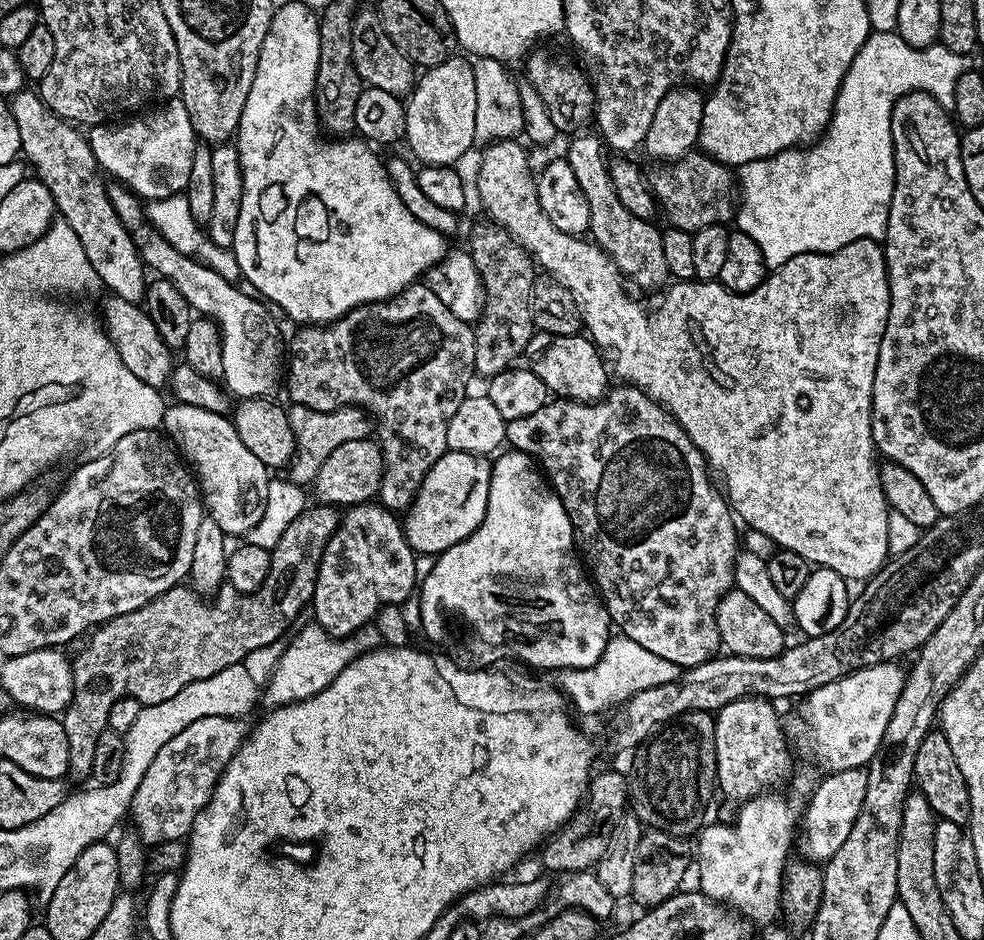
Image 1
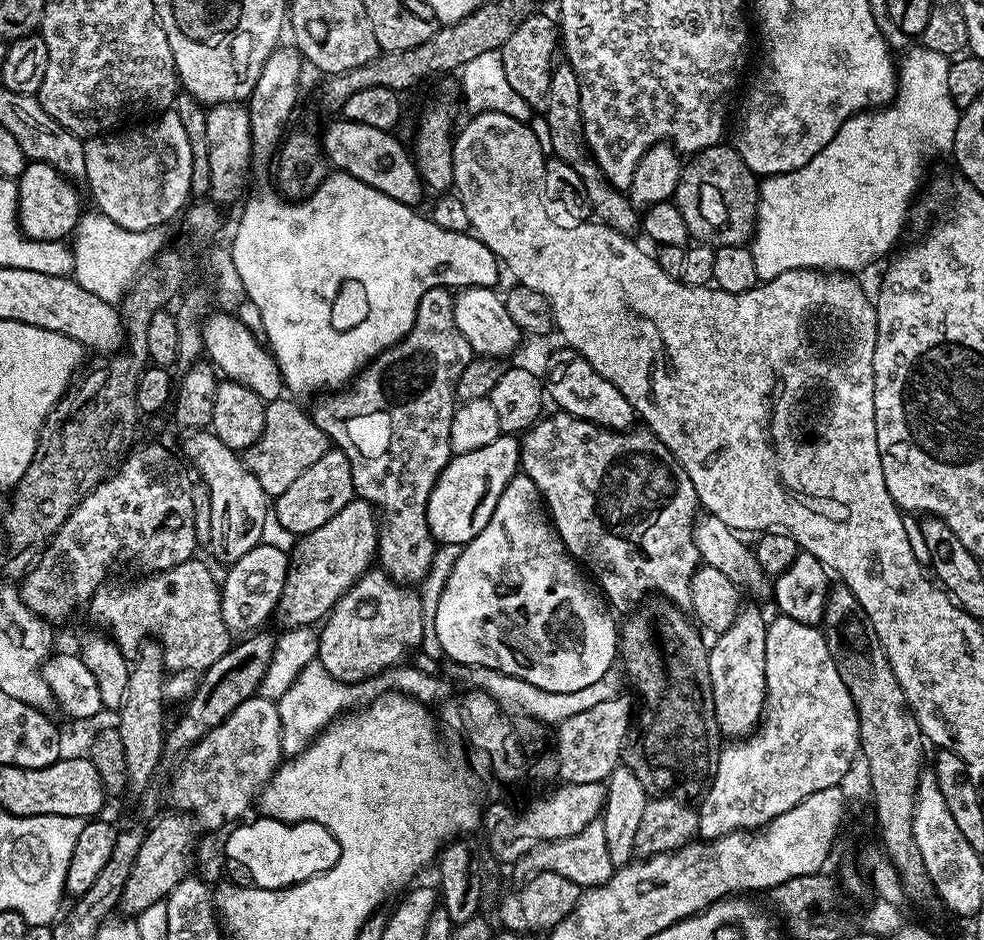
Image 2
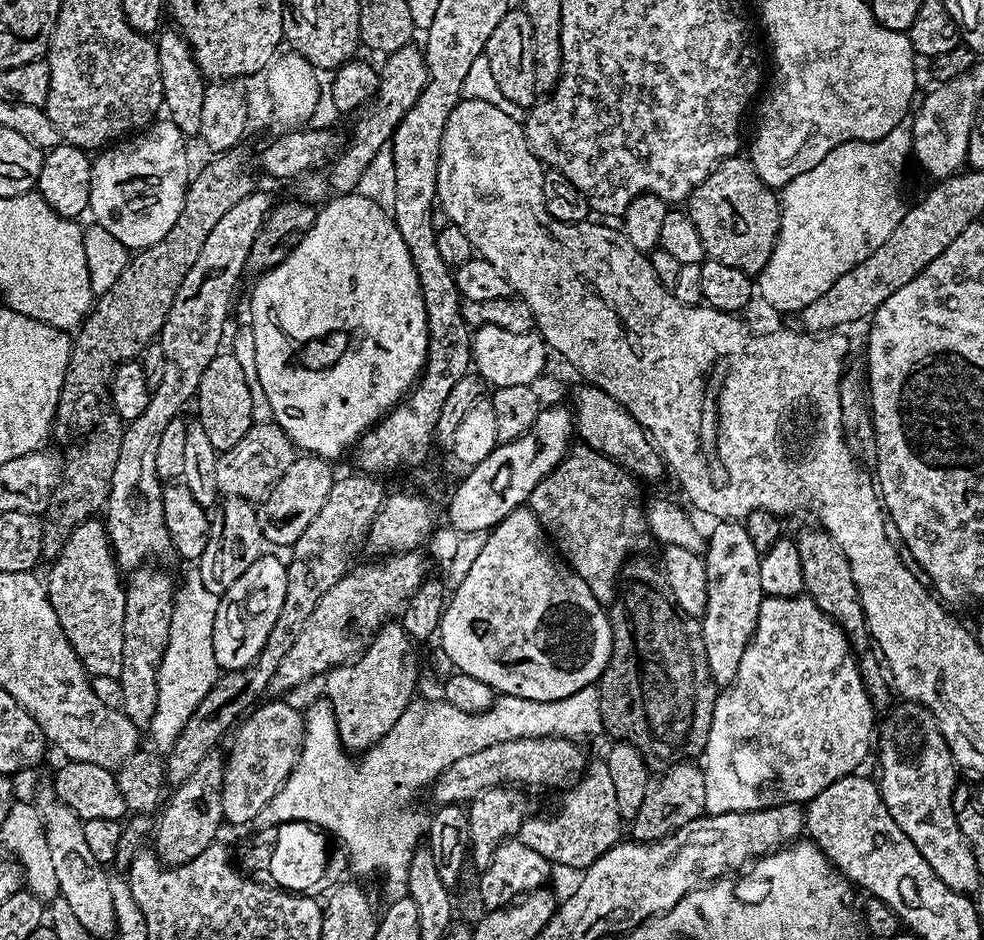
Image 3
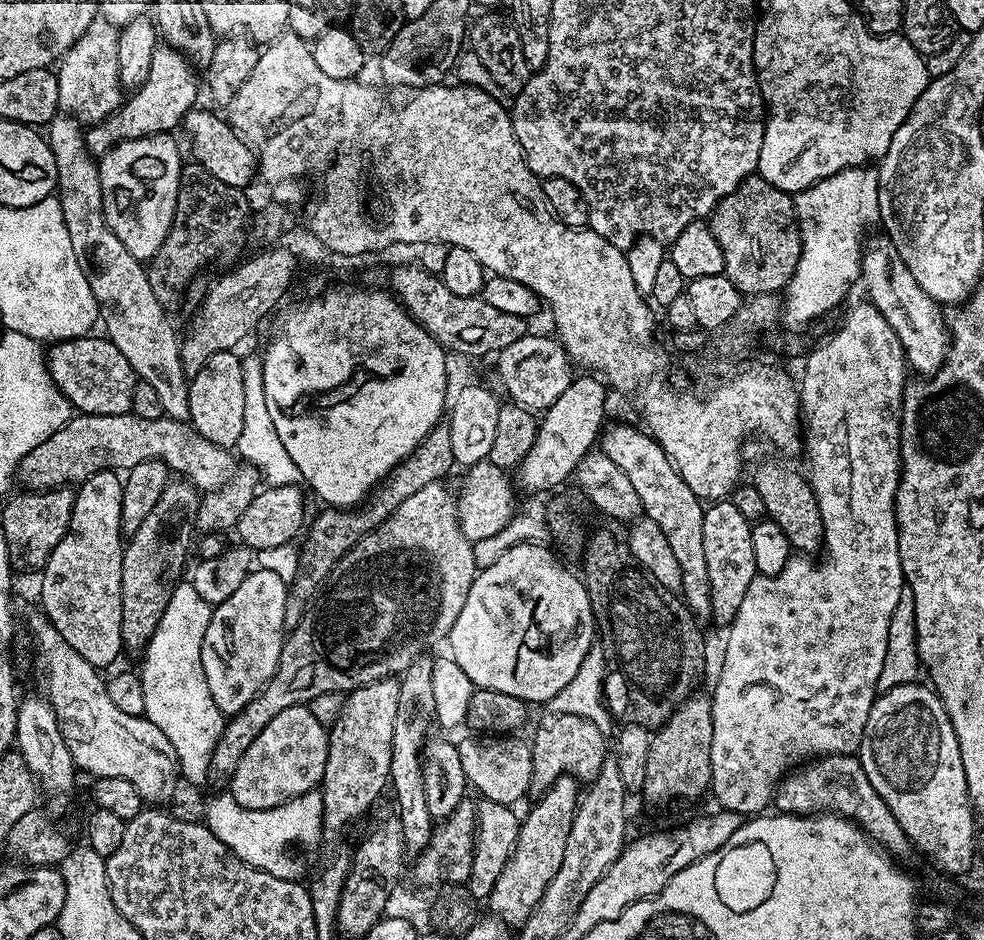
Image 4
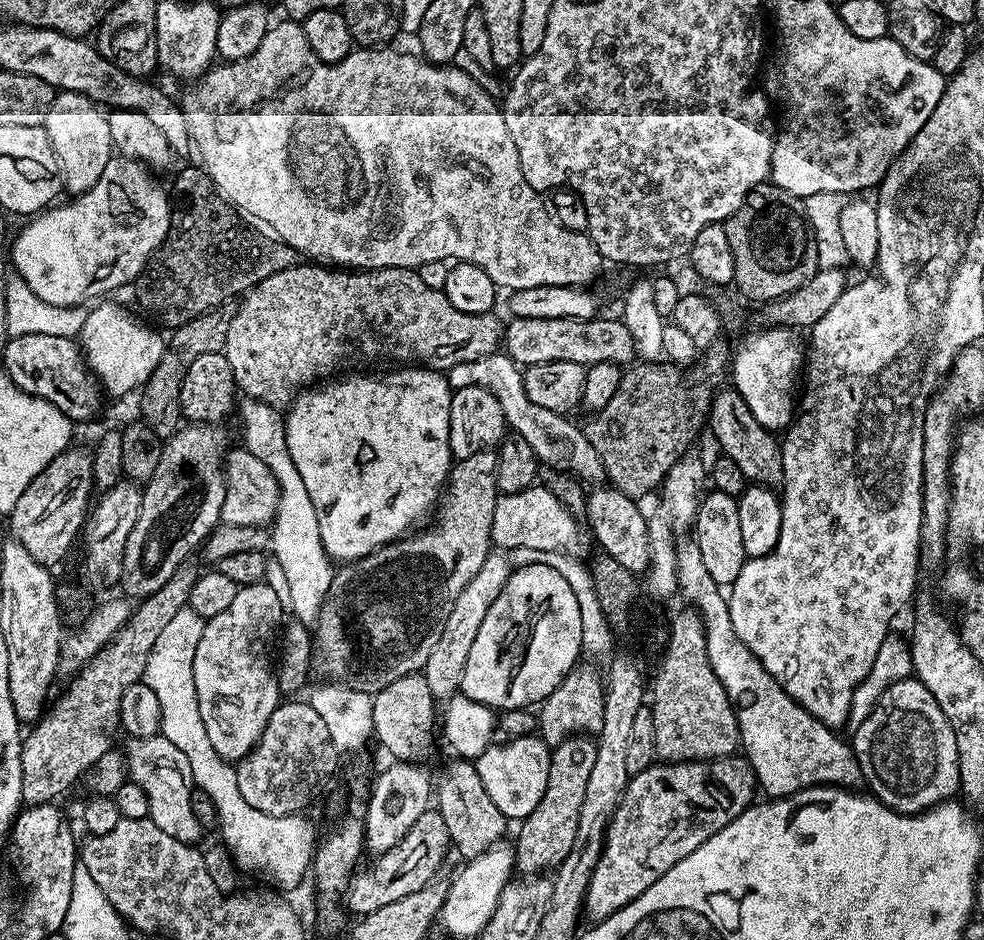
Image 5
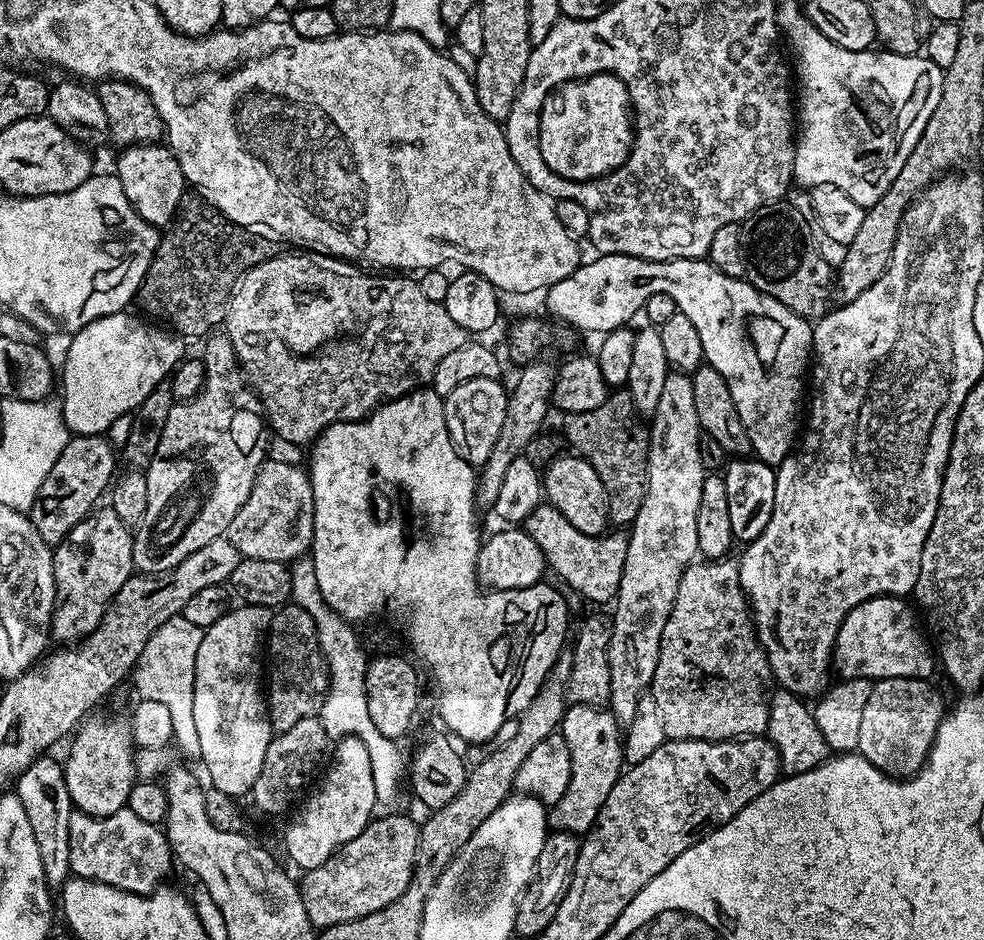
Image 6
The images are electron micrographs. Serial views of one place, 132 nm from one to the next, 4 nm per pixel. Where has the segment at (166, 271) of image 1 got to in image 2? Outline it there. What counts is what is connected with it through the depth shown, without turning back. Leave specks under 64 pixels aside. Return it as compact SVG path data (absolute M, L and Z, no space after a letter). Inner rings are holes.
M224 310L218 312L209 315L204 321L204 351L207 359L227 379L236 380L242 386L254 390L254 394L258 394L261 400L267 402L281 399L285 386L276 357L261 343L257 333L251 332L239 318Z

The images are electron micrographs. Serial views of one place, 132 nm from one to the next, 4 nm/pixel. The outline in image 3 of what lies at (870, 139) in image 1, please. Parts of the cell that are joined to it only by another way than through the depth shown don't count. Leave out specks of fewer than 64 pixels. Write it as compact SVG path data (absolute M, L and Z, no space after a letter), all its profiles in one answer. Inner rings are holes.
M901 126L890 130L890 134L886 134L877 140L851 140L842 146L838 146L834 150L830 150L830 154L826 154L826 158L822 158L822 162L818 162L818 166L814 166L811 172L802 174L798 178L794 178L789 184L784 185L782 189L782 207L780 209L780 229L778 230L778 238L774 250L770 254L770 262L766 262L766 266L758 277L758 296L765 300L770 307L776 312L791 312L797 314L804 307L809 306L816 298L826 294L826 290L834 285L842 274L846 274L848 270L852 270L858 266L864 258L869 258L874 254L878 246L890 238L895 227L898 226L899 220L904 216L906 211L906 203L900 197L900 171L904 168L904 163L910 160L912 156L912 133L907 127Z

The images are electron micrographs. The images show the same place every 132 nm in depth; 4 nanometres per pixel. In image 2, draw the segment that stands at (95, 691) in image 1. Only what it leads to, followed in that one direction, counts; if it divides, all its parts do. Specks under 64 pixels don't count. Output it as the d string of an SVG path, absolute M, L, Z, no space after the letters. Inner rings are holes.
M354 498L346 506L342 506L342 510L338 510L338 514L334 514L334 518L330 518L330 522L318 526L318 530L314 530L310 534L299 537L290 553L291 564L288 577L282 586L280 600L276 603L275 623L280 623L279 627L284 630L319 625L332 611L332 607L351 590L352 585L357 584L373 567L378 556L381 535L382 528L378 523L376 509L370 502ZM200 558L143 578L133 588L101 586L90 601L97 622L108 627L107 635L125 654L139 653L149 638L155 638L164 647L164 666L169 673L203 674L233 647L233 633L222 618L221 585Z

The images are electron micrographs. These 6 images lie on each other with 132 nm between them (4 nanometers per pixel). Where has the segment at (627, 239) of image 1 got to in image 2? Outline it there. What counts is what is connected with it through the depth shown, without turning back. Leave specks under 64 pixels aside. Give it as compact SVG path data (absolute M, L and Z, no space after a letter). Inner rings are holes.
M560 62L553 67L550 74L550 90L544 99L542 109L544 121L550 126L551 155L555 159L566 162L578 170L578 178L586 185L586 194L590 194L590 206L592 216L601 224L607 224L616 232L632 234L641 227L642 220L638 215L638 209L632 205L632 201L619 188L613 188L602 174L602 170L592 159L588 146L584 142L584 127L582 126L582 114L580 113L580 87L578 86L578 74L566 62Z

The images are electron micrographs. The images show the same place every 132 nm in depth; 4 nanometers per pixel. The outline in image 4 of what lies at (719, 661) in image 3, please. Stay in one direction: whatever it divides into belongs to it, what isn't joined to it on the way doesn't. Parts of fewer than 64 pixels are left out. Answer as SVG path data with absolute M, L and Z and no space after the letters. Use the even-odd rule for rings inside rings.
M731 499L718 500L705 507L702 518L702 547L706 553L706 570L710 574L711 619L724 624L723 626L731 625L732 619L738 614L738 606L742 606L742 598L746 598L746 589L758 574L754 562L754 542L750 542L751 533L752 524L746 518L742 518L738 506L734 506Z

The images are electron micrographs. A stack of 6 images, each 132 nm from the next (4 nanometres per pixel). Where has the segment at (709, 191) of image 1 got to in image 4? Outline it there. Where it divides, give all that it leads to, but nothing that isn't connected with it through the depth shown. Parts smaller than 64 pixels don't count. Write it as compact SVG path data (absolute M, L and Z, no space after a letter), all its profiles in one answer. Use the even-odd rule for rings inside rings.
M753 174L745 178L733 192L726 194L726 198L716 203L716 208L707 217L707 221L714 238L718 238L718 246L722 246L724 275L730 278L730 282L734 282L734 286L745 297L780 294L787 289L790 278L796 272L802 246L796 202L789 193L778 190L778 186L766 182L759 174Z

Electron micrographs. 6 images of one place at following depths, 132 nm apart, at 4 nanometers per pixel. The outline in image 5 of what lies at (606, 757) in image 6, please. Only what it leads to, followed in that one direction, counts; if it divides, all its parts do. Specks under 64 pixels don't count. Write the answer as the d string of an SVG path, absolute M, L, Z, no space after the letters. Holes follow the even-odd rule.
M588 734L574 735L552 748L546 794L542 794L542 802L538 802L532 813L518 824L520 833L514 839L514 868L517 873L536 874L541 870L555 870L566 854L570 854L578 834L578 814L582 814L586 781L590 778L595 757L596 742Z

